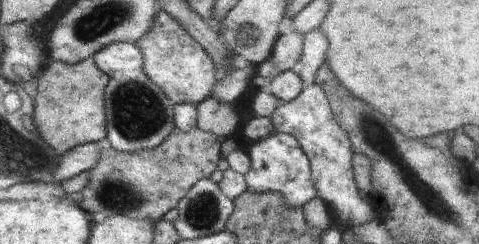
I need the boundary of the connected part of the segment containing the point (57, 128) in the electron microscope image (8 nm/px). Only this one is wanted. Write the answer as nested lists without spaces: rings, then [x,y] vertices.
[[[91,58],[71,65],[59,61],[51,61],[49,64],[45,64],[45,68],[41,70],[41,74],[39,74],[39,78],[37,78],[31,91],[33,97],[34,128],[47,146],[61,155],[77,146],[99,142],[107,137],[104,92],[108,82],[109,79],[105,76],[105,72],[101,72],[93,64]]]

